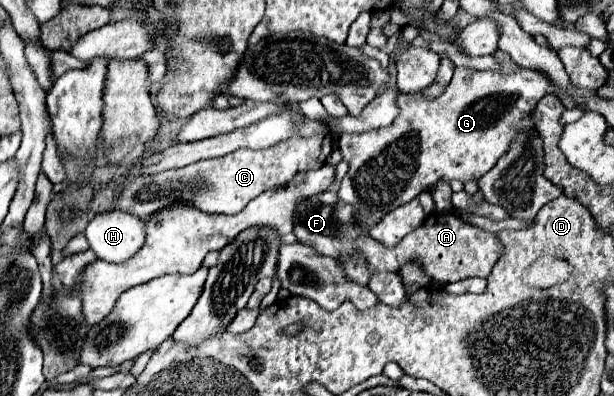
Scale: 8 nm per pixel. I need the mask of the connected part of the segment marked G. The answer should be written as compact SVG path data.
M497 50L495 58L501 62L499 72L479 72L469 68L455 68L453 80L439 98L423 98L399 94L399 116L393 124L371 130L369 134L341 134L339 150L343 162L349 164L349 172L341 180L339 200L355 206L355 220L361 230L371 230L385 214L395 210L401 204L411 202L421 192L433 192L439 182L461 180L467 182L471 178L481 178L487 170L495 166L495 162L507 152L509 142L515 136L515 130L529 130L531 124L527 120L529 110L543 98L543 94L555 94L561 98L565 108L579 106L565 92L557 92L553 84L535 70L519 68L505 52Z

